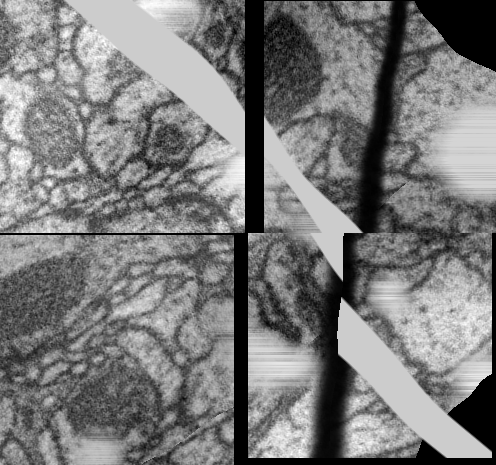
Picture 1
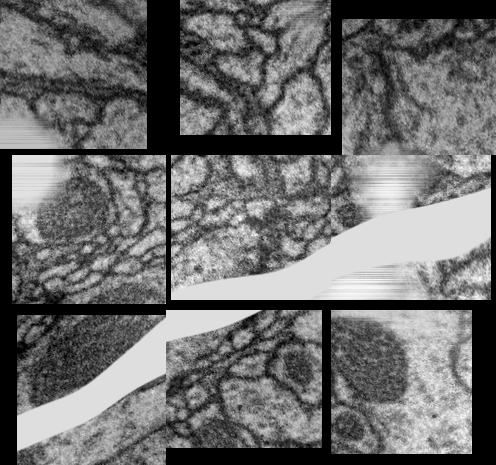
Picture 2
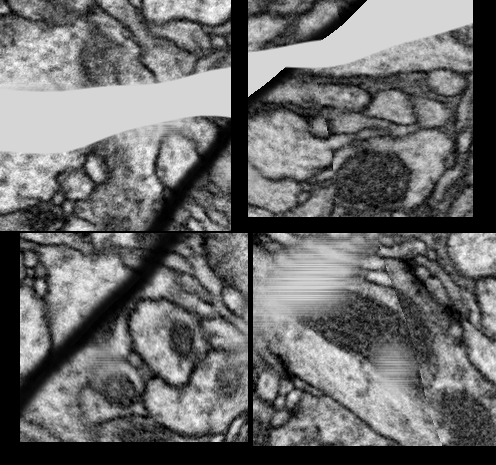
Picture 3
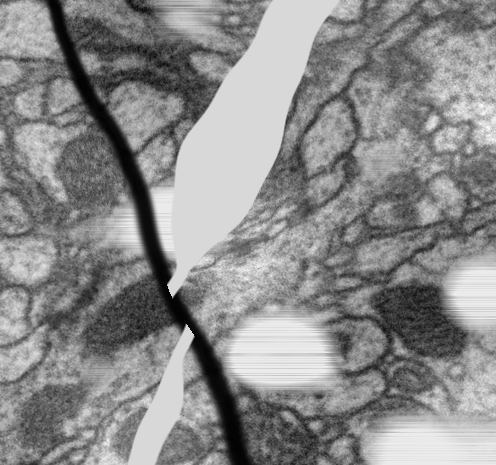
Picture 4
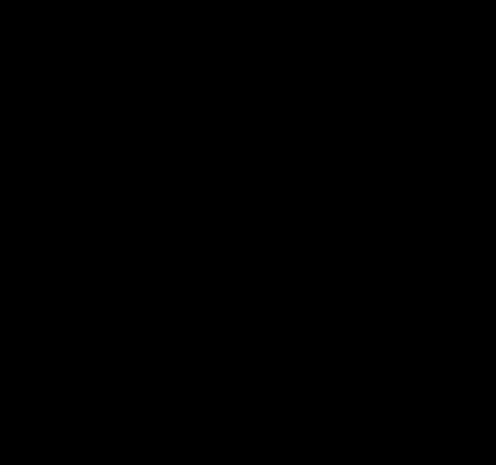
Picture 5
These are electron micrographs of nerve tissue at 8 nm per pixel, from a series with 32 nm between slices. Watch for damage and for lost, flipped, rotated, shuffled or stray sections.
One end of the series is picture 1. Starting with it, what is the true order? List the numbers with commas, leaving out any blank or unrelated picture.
1, 2, 3, 4

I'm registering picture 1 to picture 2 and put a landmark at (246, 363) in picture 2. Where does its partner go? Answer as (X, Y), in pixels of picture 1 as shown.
(137, 175)

